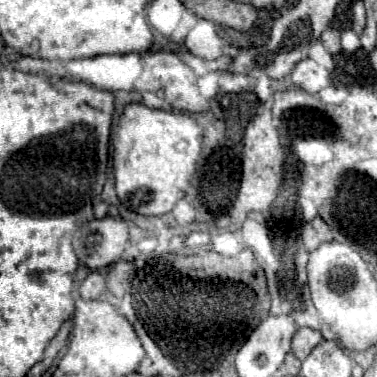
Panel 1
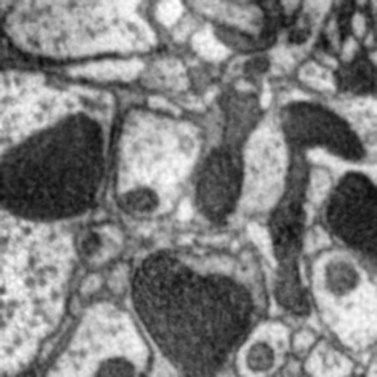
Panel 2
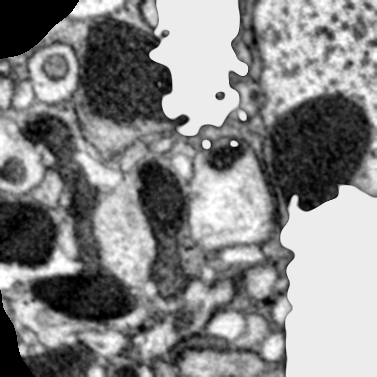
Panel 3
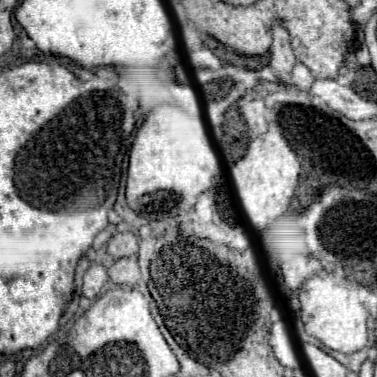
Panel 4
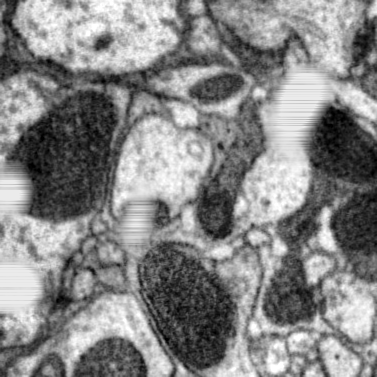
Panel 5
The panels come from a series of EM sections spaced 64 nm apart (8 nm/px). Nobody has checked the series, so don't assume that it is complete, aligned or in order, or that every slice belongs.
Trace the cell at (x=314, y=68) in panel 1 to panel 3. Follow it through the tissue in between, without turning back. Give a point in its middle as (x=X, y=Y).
(x=108, y=343)

